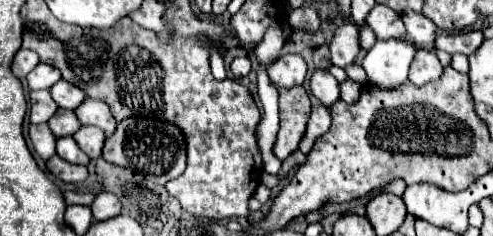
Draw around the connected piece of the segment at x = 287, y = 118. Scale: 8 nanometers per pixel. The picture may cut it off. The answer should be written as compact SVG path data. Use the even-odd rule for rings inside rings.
M270 81L270 85L280 95L280 131L274 143L274 155L284 161L290 153L298 149L300 139L306 131L306 121L310 117L310 99L302 85L296 87L278 87Z

